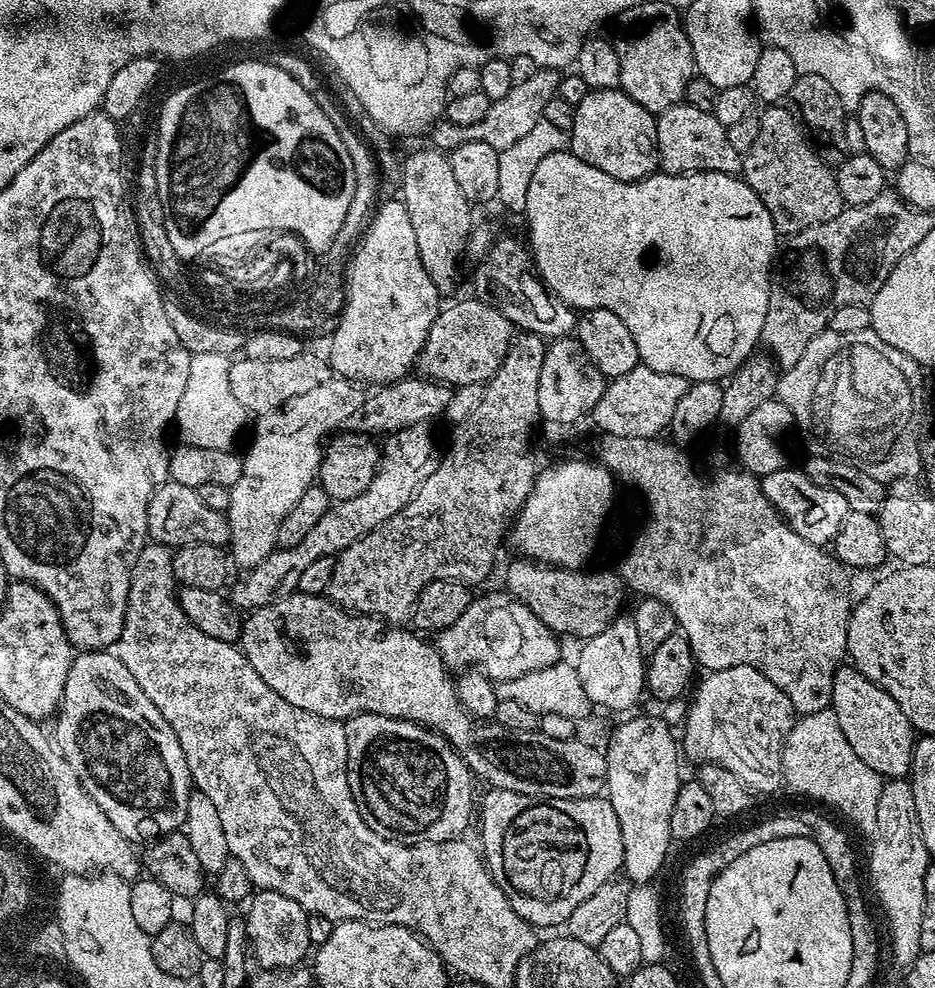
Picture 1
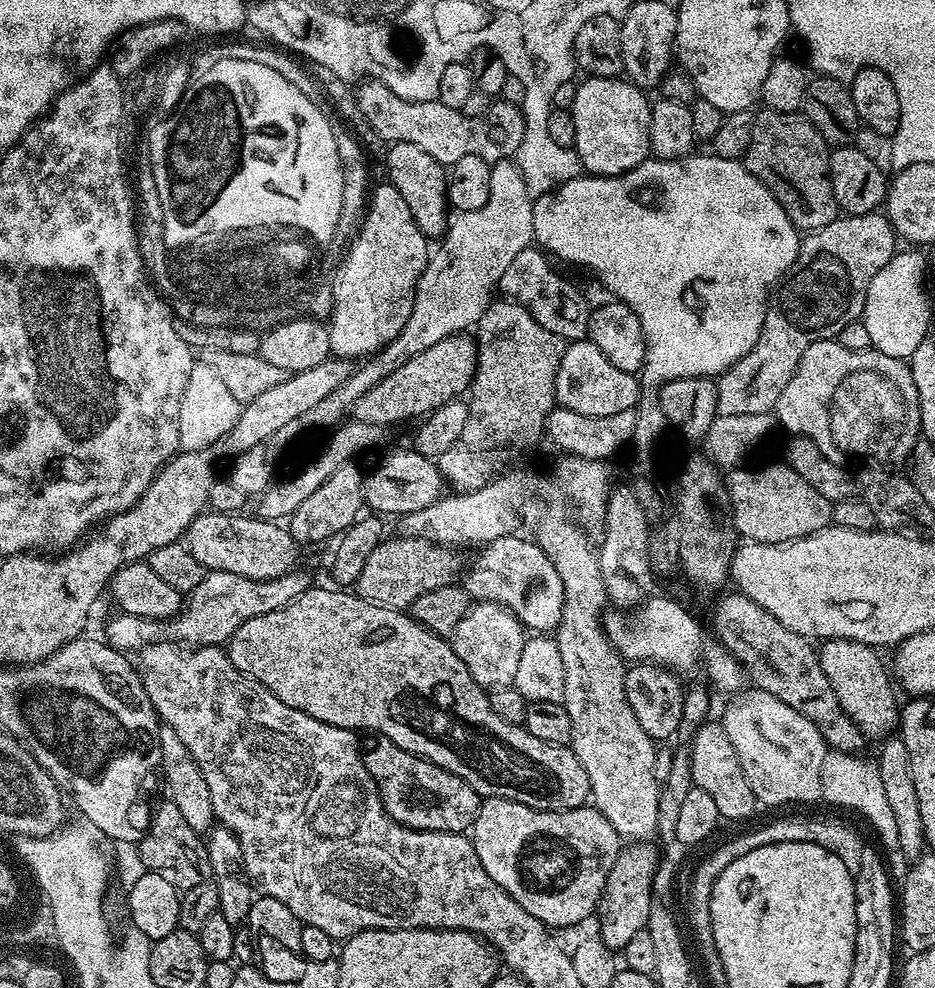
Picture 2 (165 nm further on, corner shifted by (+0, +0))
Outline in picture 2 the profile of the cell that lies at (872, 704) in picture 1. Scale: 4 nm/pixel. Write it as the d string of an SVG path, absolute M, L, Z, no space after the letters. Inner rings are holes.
M846 638L823 641L818 651L822 671L826 674L826 678L830 678L830 686L834 686L834 694L838 694L842 710L846 710L846 714L855 722L858 730L868 738L891 737L900 723L901 705L896 704L897 689L894 687L889 669L888 672L884 669L883 658L876 653L879 651L871 644L854 642Z

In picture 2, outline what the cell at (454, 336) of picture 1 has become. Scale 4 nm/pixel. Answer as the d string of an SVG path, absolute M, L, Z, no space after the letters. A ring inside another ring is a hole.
M468 334L447 336L442 342L434 342L430 350L422 350L422 354L410 358L410 362L398 366L392 374L386 374L376 386L358 398L350 412L357 420L381 426L408 420L411 416L423 418L438 406L463 397L471 389L475 374L475 339Z

